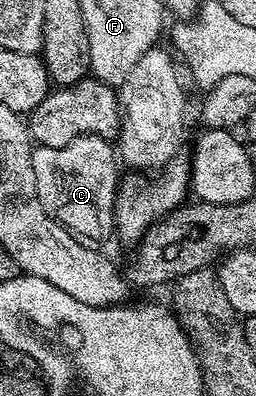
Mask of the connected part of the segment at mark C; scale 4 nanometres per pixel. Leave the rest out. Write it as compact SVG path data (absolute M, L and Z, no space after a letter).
M83 135L61 149L36 146L31 156L33 177L37 177L37 197L62 227L80 240L95 245L115 235L115 196L121 186L120 164L116 148L108 140Z

